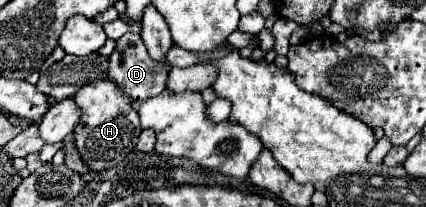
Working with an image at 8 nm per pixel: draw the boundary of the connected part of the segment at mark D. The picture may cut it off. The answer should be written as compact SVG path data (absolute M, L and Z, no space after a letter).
M125 33L115 41L115 51L111 53L111 65L107 77L115 81L115 85L133 101L143 101L149 97L157 97L165 89L167 81L167 69L159 61L153 61L137 33Z

